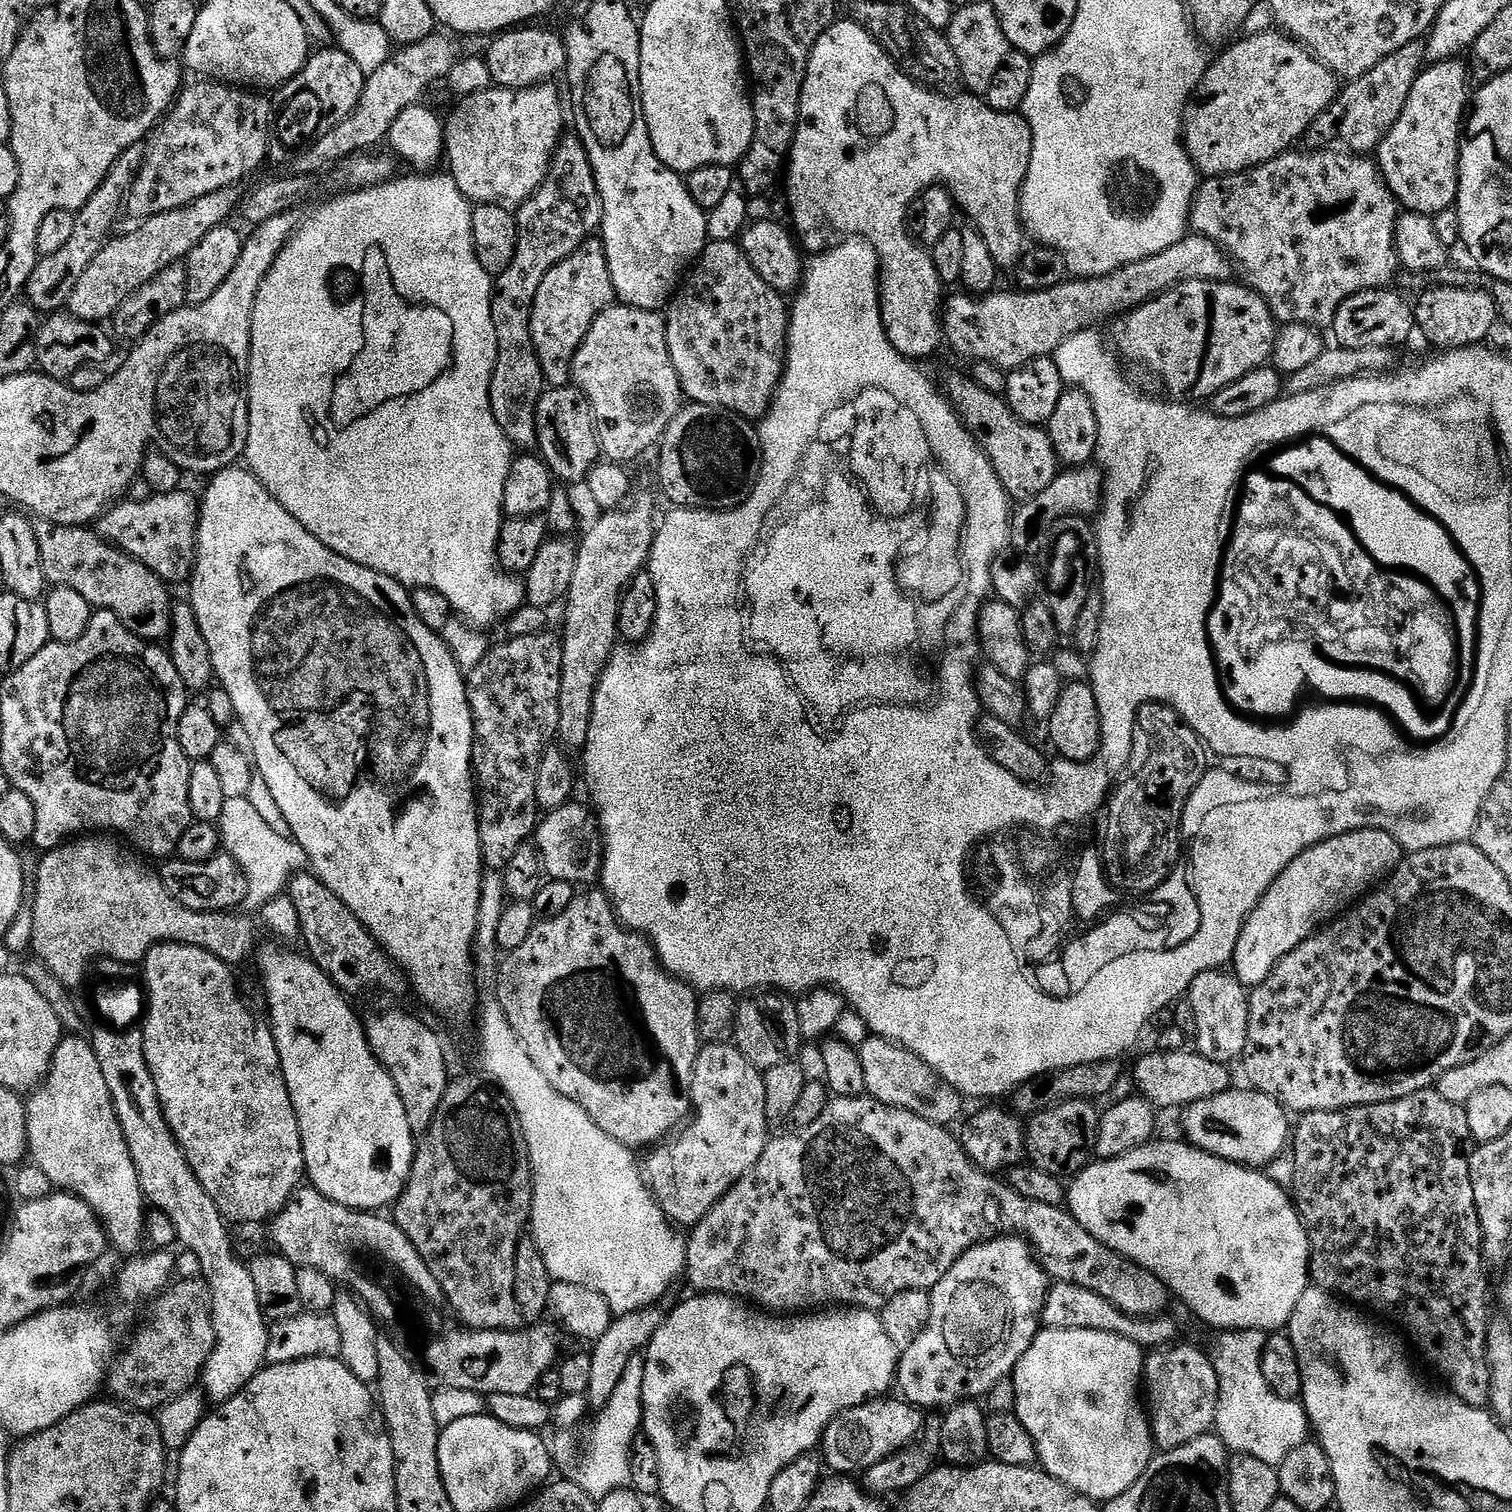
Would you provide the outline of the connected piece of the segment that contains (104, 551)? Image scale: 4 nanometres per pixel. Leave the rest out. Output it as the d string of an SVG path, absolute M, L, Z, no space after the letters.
M80 526L68 540L68 548L60 552L64 560L45 559L44 569L48 575L49 585L57 588L76 588L86 602L92 604L93 609L113 612L131 632L145 642L164 642L172 634L172 604L168 600L169 585L165 584L150 571L142 562L133 556L127 556L117 548L113 548L107 541L101 540L95 531Z

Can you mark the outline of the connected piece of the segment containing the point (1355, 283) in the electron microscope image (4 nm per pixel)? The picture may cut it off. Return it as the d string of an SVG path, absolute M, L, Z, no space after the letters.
M1296 151L1283 152L1281 156L1266 162L1262 166L1239 172L1233 176L1217 176L1205 179L1198 188L1199 231L1207 240L1214 241L1235 263L1236 260L1240 263L1240 268L1244 271L1245 278L1248 279L1245 280L1247 287L1268 303L1268 309L1273 314L1278 314L1280 328L1294 326L1295 324L1306 324L1308 327L1317 330L1328 330L1332 327L1338 306L1342 306L1342 302L1346 302L1346 298L1350 298L1359 292L1369 292L1372 288L1387 289L1391 285L1388 283L1395 278L1396 271L1401 271L1400 258L1396 249L1398 201L1388 188L1388 183L1385 182L1375 159L1365 158L1363 155L1353 154L1351 151L1348 151L1349 153Z

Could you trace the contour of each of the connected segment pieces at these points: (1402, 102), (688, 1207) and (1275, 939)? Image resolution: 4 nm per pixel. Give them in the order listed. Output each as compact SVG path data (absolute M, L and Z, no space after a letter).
M1419 43L1407 44L1390 58L1386 58L1374 70L1362 74L1362 78L1345 83L1342 91L1328 107L1328 111L1316 121L1314 132L1320 136L1329 136L1336 140L1341 136L1353 144L1357 153L1368 154L1379 149L1380 144L1388 136L1388 130L1398 122L1402 110L1406 106L1406 98L1410 98L1410 90L1422 71L1422 48Z
M731 1043L713 1044L705 1047L703 1051L697 1055L696 1063L692 1065L690 1073L692 1079L692 1096L690 1092L690 1108L694 1113L696 1112L696 1121L681 1134L677 1140L673 1138L665 1139L663 1142L657 1143L651 1149L652 1152L648 1156L648 1172L646 1168L646 1187L652 1193L652 1201L656 1204L657 1210L664 1216L664 1219L673 1226L680 1226L679 1224L688 1224L687 1226L695 1226L702 1222L702 1218L706 1218L706 1214L712 1209L718 1201L723 1200L724 1195L730 1191L739 1180L744 1179L745 1176L751 1173L755 1168L758 1158L762 1158L764 1148L767 1146L770 1139L770 1125L766 1118L766 1090L764 1089L763 1075L757 1069L751 1068L746 1062L746 1058L738 1051Z
M1374 828L1335 836L1303 852L1273 882L1246 922L1232 956L1236 979L1249 990L1266 982L1279 960L1369 895L1396 871L1401 859L1396 839Z

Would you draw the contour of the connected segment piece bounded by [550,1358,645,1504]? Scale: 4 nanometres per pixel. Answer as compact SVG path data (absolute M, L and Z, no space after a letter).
M634 1358L627 1364L617 1389L608 1394L604 1408L595 1416L588 1432L576 1438L558 1433L550 1442L552 1462L560 1472L568 1471L570 1483L582 1488L585 1494L599 1504L609 1494L629 1489L631 1480L632 1448L641 1433L644 1419L642 1406L642 1380L645 1378L644 1361Z

